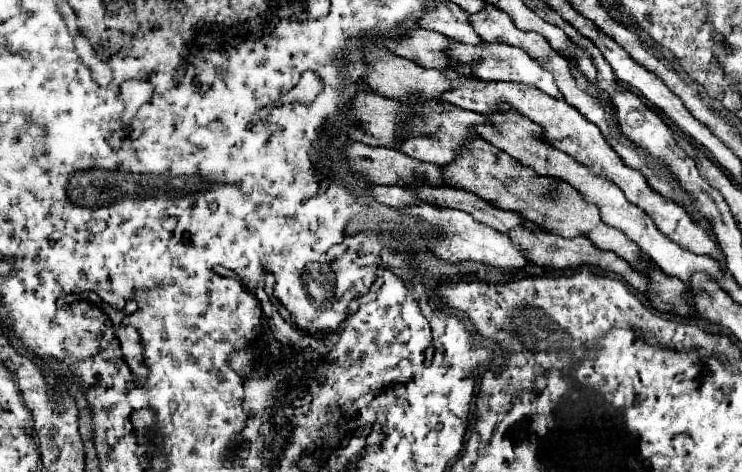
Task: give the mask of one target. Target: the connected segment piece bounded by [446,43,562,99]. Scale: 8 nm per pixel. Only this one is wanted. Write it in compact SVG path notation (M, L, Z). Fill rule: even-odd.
M454 43L450 49L446 49L446 55L460 61L462 65L474 65L474 75L484 81L514 81L514 83L528 83L538 87L540 91L548 93L550 97L562 99L562 93L554 85L554 77L544 71L534 59L530 59L522 49L510 47L506 43L482 43L482 45L466 45L466 43Z

